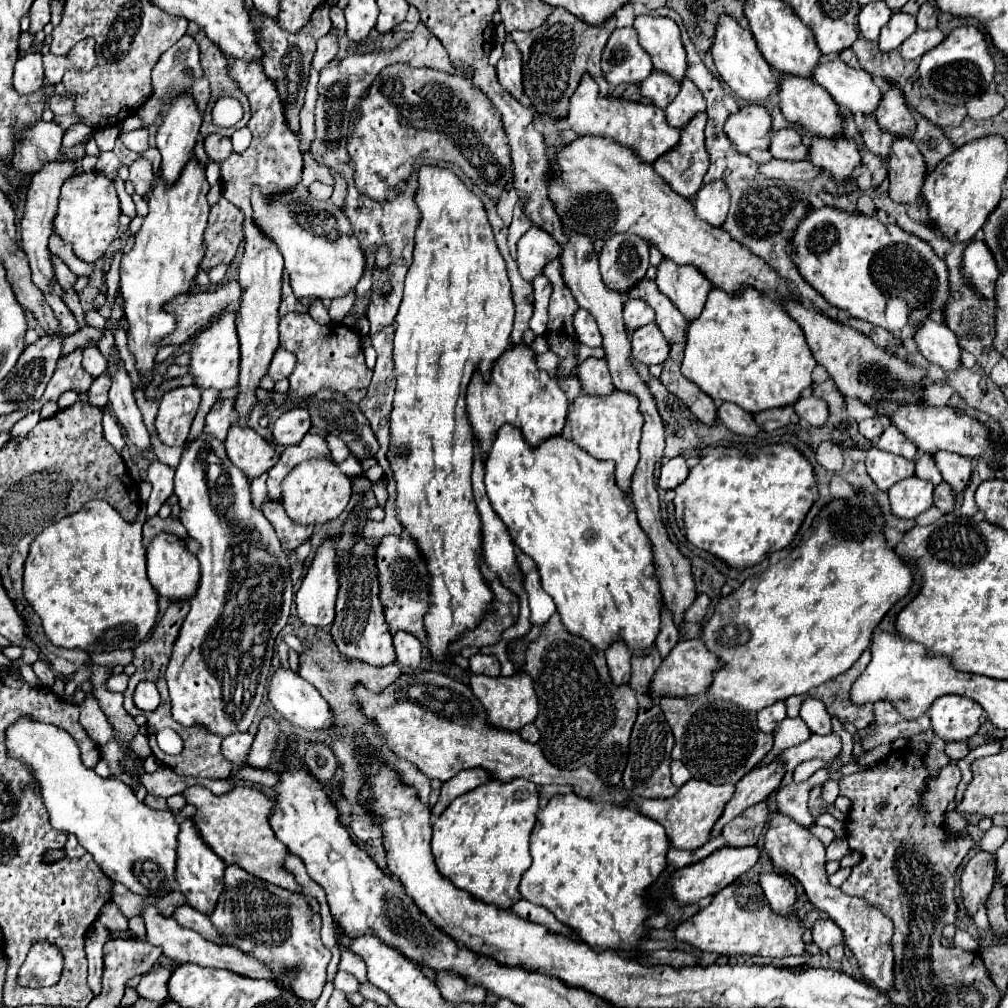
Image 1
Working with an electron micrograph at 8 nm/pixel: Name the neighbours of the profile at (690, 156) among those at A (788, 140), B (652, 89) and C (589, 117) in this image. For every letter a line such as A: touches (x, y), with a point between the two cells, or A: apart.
A: apart
B: apart
C: touches (669, 150)

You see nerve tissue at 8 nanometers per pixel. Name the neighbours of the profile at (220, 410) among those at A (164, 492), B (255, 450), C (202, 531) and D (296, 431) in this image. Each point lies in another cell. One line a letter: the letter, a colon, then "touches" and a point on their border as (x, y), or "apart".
A: apart
B: touches (227, 432)
C: touches (212, 437)
D: apart

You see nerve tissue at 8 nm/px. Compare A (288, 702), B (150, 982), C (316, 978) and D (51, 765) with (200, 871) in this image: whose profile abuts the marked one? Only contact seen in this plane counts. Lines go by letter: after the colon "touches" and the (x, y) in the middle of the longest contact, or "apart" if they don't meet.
A: apart
B: apart
C: touches (221, 892)
D: touches (176, 855)

